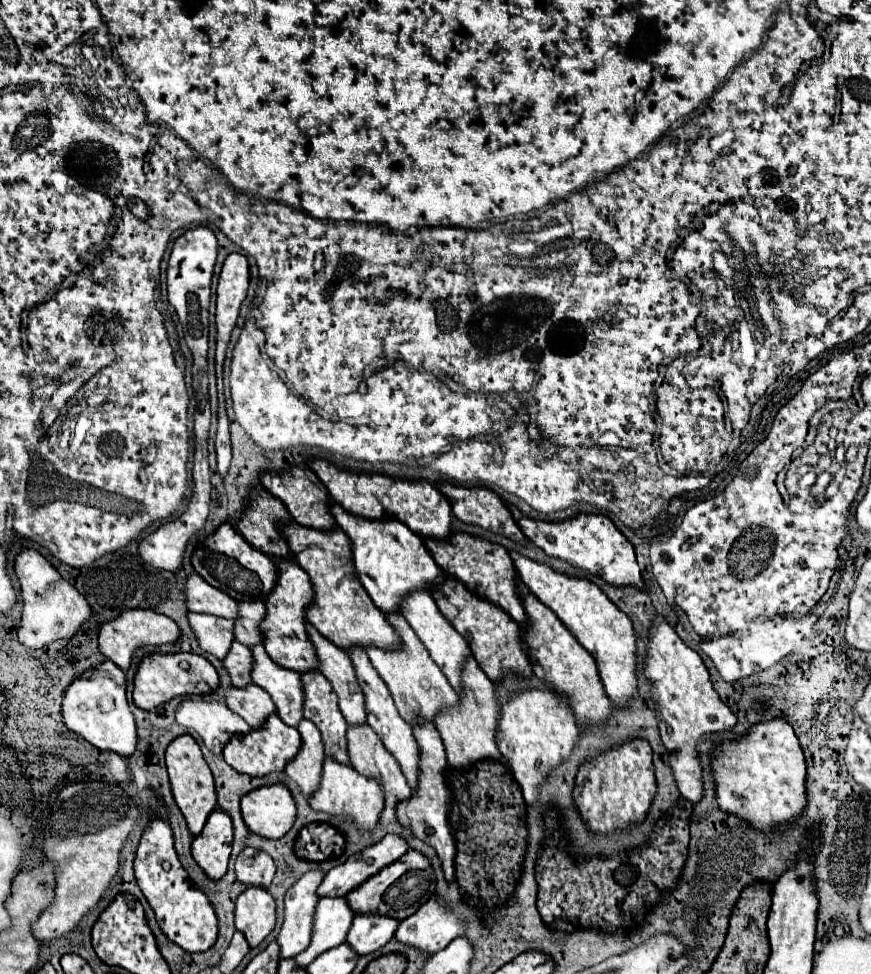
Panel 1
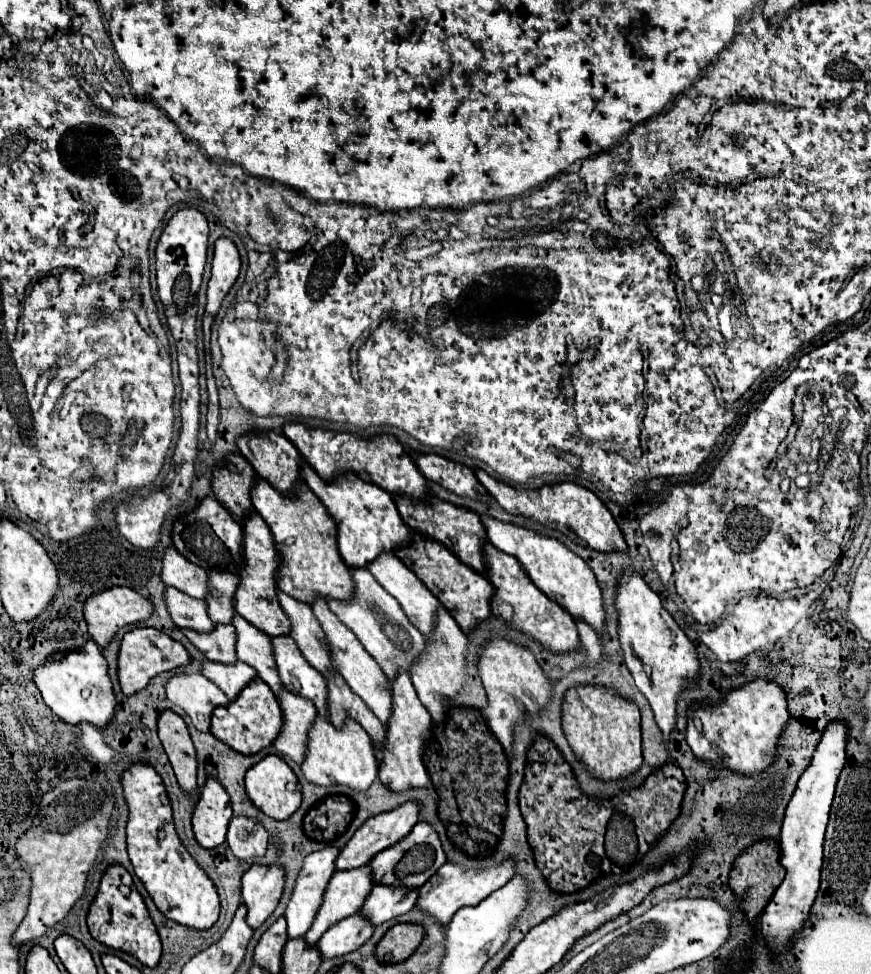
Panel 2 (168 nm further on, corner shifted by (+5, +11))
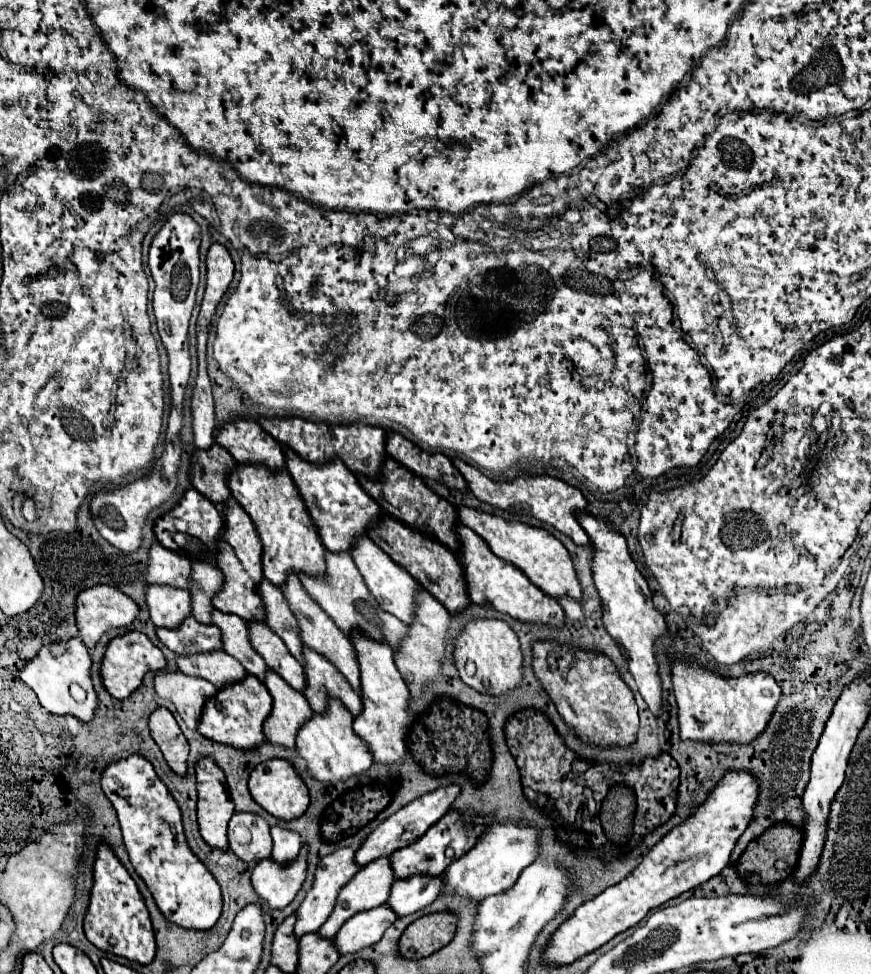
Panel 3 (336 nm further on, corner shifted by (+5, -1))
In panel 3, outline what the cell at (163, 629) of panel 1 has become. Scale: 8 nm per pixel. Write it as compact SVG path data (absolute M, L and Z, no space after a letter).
M96 584L76 596L76 626L88 648L94 648L104 632L128 626L136 616L136 602L108 584Z

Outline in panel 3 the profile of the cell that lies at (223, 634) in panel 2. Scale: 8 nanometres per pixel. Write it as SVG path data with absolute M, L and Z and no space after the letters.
M184 618L174 630L156 628L160 642L176 654L200 654L220 650L220 630L214 624L200 624L198 620Z

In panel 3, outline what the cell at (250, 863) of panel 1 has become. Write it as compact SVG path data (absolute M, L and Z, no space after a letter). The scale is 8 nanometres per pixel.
M234 812L228 826L230 850L244 862L258 862L272 854L268 822L252 812Z

